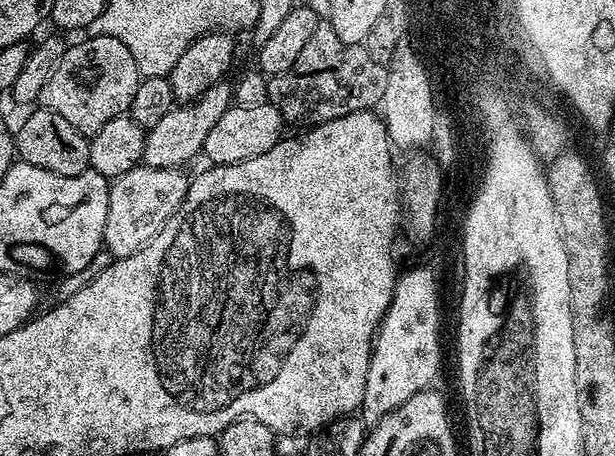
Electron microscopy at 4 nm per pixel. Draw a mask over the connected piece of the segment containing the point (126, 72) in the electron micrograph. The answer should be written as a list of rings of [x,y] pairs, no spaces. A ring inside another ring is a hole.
[[[112,37],[84,38],[76,45],[68,44],[61,63],[57,63],[57,71],[45,83],[41,101],[46,108],[57,111],[63,123],[73,123],[79,133],[90,135],[101,131],[109,119],[122,117],[130,110],[141,78],[125,43]]]

